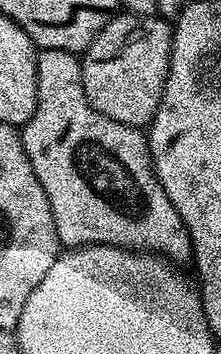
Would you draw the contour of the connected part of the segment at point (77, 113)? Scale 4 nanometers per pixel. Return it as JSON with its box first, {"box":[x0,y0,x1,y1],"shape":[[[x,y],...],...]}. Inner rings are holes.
{"box":[21,49,193,262],"shape":[[[42,49],[37,56],[37,78],[39,79],[39,85],[37,86],[39,101],[35,107],[35,113],[26,124],[22,125],[21,135],[29,162],[37,174],[37,182],[41,182],[41,186],[49,198],[49,206],[53,214],[55,229],[59,235],[60,245],[74,250],[76,248],[85,248],[88,244],[108,244],[114,248],[129,248],[140,252],[158,254],[172,262],[180,262],[179,260],[190,261],[193,256],[191,236],[187,233],[187,227],[181,218],[181,214],[177,214],[173,202],[169,202],[169,194],[165,194],[165,190],[157,178],[155,163],[151,161],[151,146],[148,137],[140,129],[130,128],[121,122],[113,122],[113,118],[105,118],[105,114],[93,110],[93,106],[87,101],[83,93],[83,65],[78,55],[65,50]]]}

